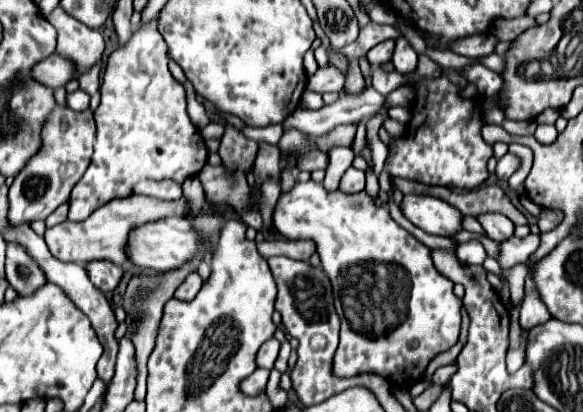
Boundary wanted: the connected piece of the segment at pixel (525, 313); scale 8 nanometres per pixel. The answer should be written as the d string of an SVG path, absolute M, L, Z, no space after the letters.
M527 275L525 279L525 291L527 291L527 297L521 305L521 313L519 313L519 323L523 329L529 329L533 325L539 325L539 323L545 323L547 319L551 319L549 311L543 307L543 303L539 303L537 299L537 293L535 293L535 285L531 281L531 277Z

